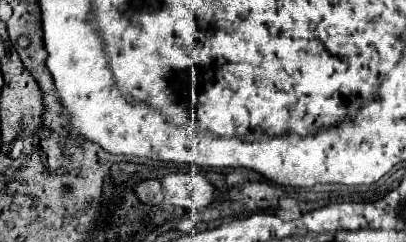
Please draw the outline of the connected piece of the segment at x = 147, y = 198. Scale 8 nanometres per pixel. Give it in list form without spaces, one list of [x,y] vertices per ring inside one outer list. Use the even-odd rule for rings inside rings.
[[[146,179],[146,181],[136,183],[134,193],[146,205],[158,205],[164,199],[164,191],[162,191],[162,185],[158,179]]]

